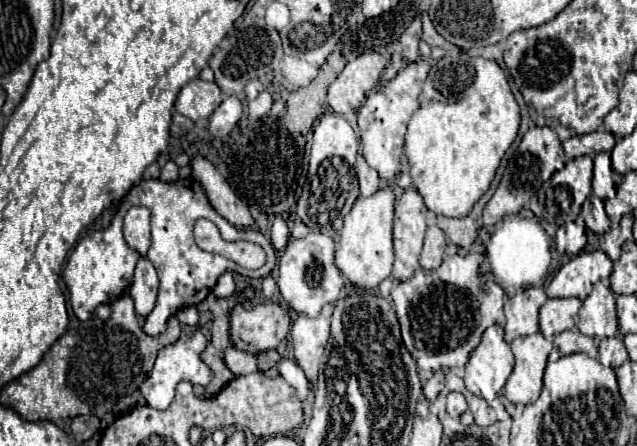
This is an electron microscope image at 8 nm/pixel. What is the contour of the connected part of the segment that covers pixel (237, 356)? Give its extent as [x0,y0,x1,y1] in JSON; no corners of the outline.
[226,347,258,375]

